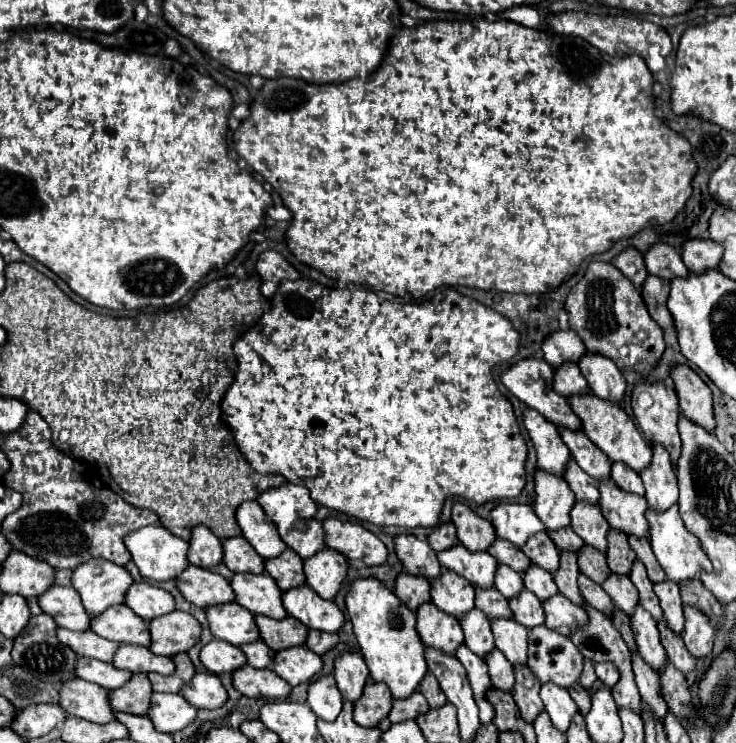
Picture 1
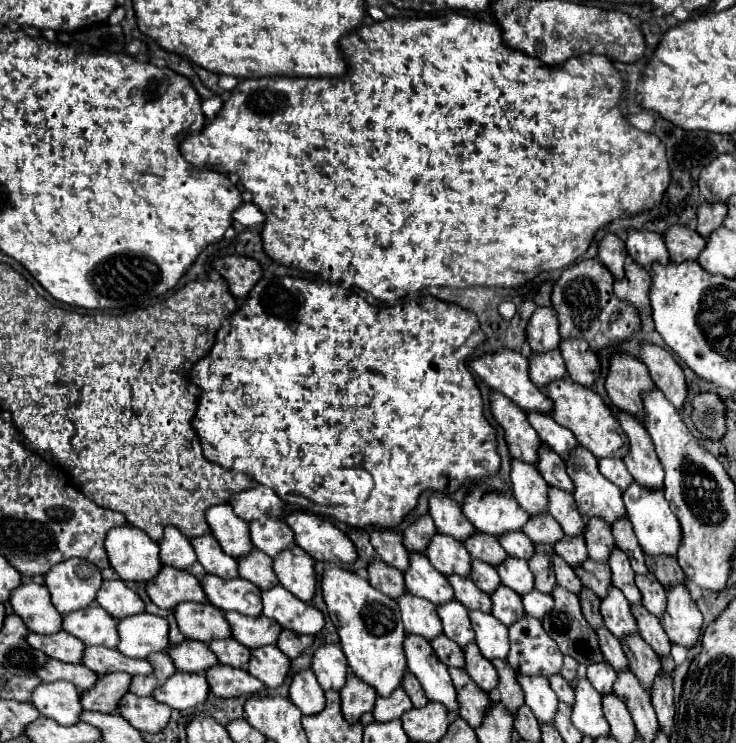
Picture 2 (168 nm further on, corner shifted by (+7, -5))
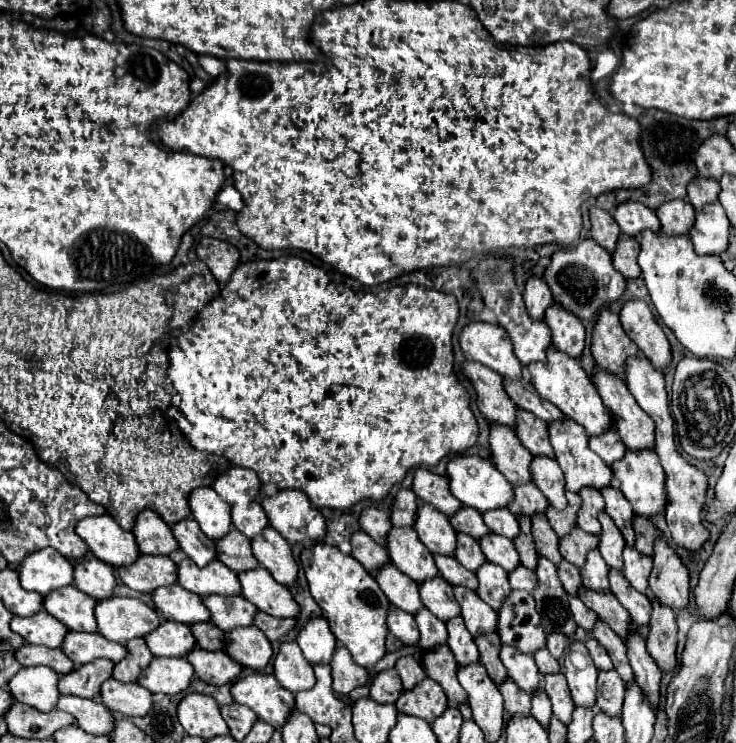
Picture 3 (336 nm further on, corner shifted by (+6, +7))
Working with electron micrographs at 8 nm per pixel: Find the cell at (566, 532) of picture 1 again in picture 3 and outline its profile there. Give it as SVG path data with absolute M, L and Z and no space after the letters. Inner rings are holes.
M529 482L529 484L521 484L521 486L513 486L513 502L509 502L509 510L515 516L533 516L535 512L545 512L545 508L549 504L545 504L545 496L541 496L541 490Z

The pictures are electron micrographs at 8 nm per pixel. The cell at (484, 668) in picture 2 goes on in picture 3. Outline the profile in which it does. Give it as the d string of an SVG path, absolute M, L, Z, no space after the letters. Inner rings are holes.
M455 616L455 618L447 620L445 626L447 626L447 634L449 634L447 646L451 648L455 660L459 664L479 662L477 660L477 646L473 644L473 636L465 628L465 622L461 620L461 616Z

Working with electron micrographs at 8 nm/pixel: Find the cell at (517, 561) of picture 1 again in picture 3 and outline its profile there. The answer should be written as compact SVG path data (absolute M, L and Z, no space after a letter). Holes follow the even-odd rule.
M461 506L461 510L457 510L449 518L449 522L457 532L465 532L465 534L473 536L475 540L489 534L489 528L485 528L485 522L481 520L481 514L477 510L469 508L469 506Z

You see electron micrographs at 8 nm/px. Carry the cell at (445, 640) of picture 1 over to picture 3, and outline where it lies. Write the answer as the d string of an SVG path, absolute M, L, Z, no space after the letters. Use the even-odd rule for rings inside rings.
M385 564L385 568L381 566L375 572L375 580L381 586L383 594L389 598L389 602L395 604L397 608L409 614L417 612L417 608L423 608L419 592L417 592L419 584L411 580L409 576L405 576L403 572L399 572L397 566L393 564Z

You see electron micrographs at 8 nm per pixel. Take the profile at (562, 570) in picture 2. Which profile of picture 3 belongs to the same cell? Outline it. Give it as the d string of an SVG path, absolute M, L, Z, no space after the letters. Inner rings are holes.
M537 512L533 514L531 518L531 534L533 534L533 540L535 540L535 546L537 546L537 552L547 556L553 564L561 562L561 554L557 552L557 534L553 532L549 520L545 518L545 514Z

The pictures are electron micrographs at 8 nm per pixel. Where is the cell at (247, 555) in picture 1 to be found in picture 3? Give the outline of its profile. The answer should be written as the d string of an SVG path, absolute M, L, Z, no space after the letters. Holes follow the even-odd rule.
M193 518L179 520L177 524L171 526L171 532L179 544L179 548L199 566L203 568L211 560L215 560L215 550L213 550L213 540L205 538L203 532L199 530L199 524Z

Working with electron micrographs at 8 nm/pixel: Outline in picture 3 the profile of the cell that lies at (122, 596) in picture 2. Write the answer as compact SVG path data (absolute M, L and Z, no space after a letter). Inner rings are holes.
M87 558L87 562L77 562L73 566L73 586L95 600L109 598L115 586L113 568L95 558Z

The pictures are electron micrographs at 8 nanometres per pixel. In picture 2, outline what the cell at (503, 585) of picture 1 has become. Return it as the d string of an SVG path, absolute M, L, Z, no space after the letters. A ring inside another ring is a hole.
M474 560L472 562L472 576L470 578L486 594L494 594L496 588L502 584L496 568L490 566L490 564L484 564L480 560Z

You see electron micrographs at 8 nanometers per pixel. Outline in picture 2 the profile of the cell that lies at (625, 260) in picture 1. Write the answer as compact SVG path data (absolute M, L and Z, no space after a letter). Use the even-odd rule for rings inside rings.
M606 234L598 244L598 260L604 262L604 266L612 272L612 276L616 280L622 280L624 278L624 266L628 260L626 244L618 236Z

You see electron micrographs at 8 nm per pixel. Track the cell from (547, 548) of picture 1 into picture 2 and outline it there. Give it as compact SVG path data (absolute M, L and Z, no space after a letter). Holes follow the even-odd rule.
M508 532L508 536L500 538L502 548L508 552L508 556L530 560L534 556L534 542L524 536L524 532Z

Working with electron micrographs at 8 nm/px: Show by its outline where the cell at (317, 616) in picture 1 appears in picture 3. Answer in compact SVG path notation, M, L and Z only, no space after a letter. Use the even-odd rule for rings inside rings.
M261 566L239 572L237 576L241 582L241 596L255 604L257 610L275 618L295 618L299 614L299 606L289 590L277 584Z

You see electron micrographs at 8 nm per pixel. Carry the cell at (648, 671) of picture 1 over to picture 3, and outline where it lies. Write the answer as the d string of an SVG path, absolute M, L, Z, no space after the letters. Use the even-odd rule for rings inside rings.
M569 594L569 610L573 614L573 620L577 622L577 626L585 628L589 632L589 628L593 628L595 620L597 620L597 614L589 608L585 608L585 604L577 598L577 596L571 596Z

